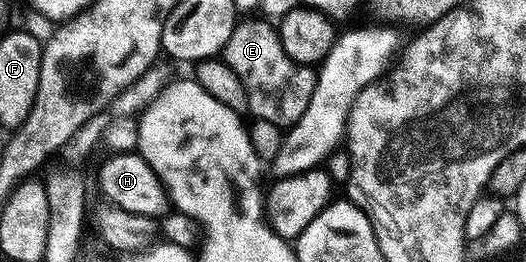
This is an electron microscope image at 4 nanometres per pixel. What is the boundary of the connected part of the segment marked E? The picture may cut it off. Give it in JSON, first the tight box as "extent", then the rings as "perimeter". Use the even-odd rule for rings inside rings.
{"extent":[220,21,315,119],"perimeter":[[[269,21],[245,22],[235,25],[220,58],[240,78],[248,96],[248,111],[259,118],[273,119],[282,106],[295,106],[299,111],[308,108],[314,91],[315,67],[300,66],[284,52],[277,29]]]}

